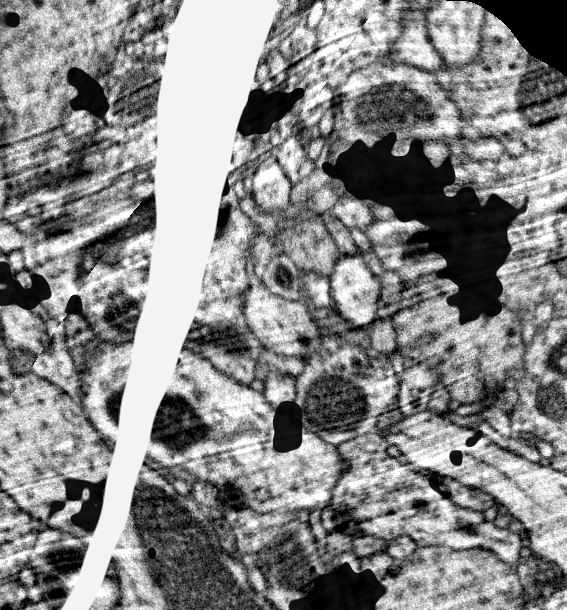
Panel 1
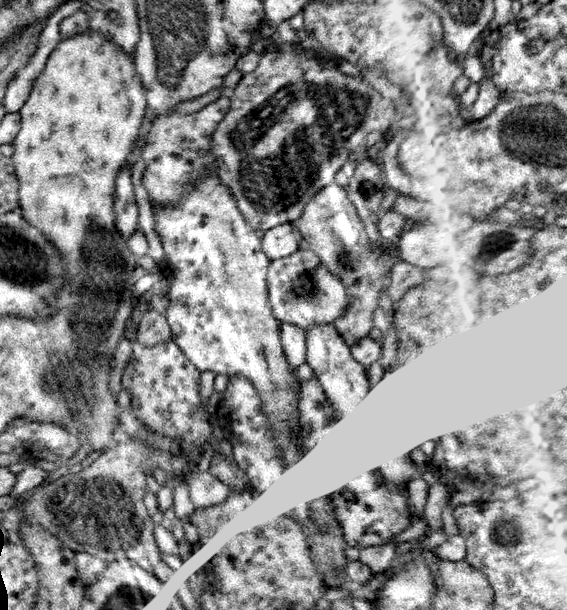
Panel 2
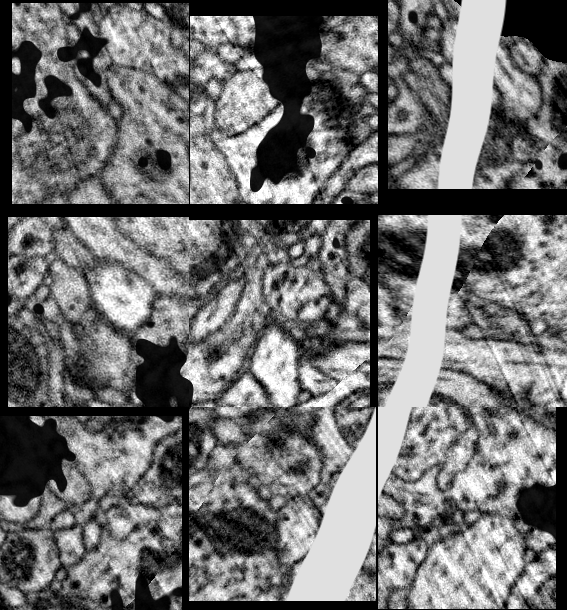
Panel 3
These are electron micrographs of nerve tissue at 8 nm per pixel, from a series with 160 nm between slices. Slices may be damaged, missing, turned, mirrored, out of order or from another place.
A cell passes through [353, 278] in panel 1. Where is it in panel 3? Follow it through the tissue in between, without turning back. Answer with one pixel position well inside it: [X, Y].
[124, 299]

